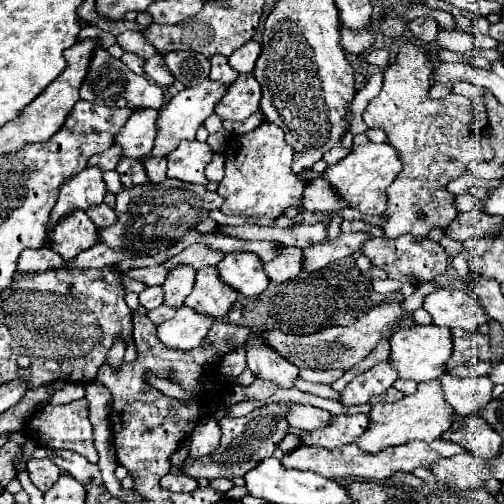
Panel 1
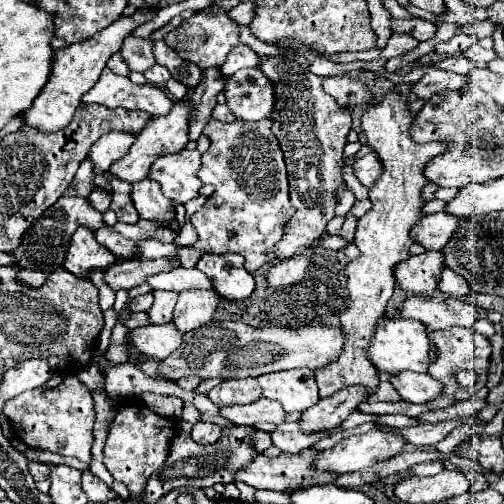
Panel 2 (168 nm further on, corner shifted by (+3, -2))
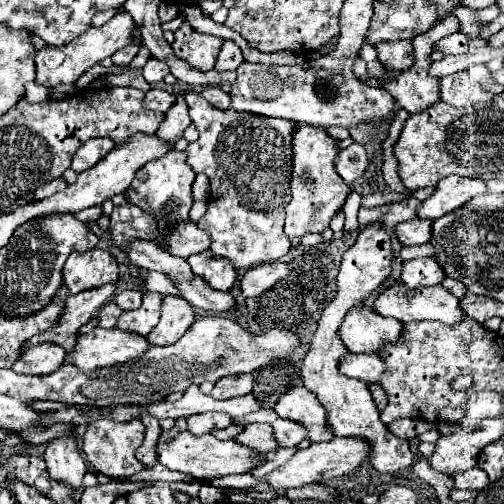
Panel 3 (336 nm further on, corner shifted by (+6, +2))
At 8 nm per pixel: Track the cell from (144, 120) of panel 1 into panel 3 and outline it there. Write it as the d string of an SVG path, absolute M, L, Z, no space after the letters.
M96 137L96 139L88 139L76 153L72 159L72 169L76 173L82 173L90 167L94 167L100 159L104 159L108 155L108 151L112 151L114 143L108 137Z

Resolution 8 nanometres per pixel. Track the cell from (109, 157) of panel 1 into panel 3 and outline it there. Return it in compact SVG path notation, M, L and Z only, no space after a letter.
M54 179L54 181L46 183L46 185L40 185L40 187L34 191L34 199L32 199L32 201L40 201L40 199L44 199L44 197L50 197L50 195L62 191L64 187L66 187L66 181L64 181L64 179Z

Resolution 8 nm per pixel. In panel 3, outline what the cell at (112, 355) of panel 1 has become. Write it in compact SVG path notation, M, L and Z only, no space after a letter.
M152 271L152 275L148 275L146 285L148 285L148 291L158 291L162 295L180 295L178 287L174 287L170 277L166 277L166 275L158 273L158 271Z

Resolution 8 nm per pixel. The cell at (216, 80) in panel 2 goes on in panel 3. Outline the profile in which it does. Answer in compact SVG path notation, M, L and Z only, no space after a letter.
M178 95L178 101L174 107L170 107L170 111L164 115L164 121L160 123L160 131L156 131L156 137L162 139L164 143L168 141L172 147L174 143L182 137L184 129L190 125L190 117L188 117L188 105L184 103L184 97Z

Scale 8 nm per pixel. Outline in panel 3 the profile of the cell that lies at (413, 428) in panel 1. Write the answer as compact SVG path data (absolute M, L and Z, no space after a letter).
M334 437L330 443L314 443L308 449L300 449L282 467L268 473L264 479L272 489L296 489L308 483L326 483L334 477L342 477L356 469L368 457L368 443L356 437Z

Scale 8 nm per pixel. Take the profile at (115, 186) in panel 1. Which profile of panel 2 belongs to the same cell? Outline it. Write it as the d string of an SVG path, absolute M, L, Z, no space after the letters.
M97 187L97 189L93 189L93 191L91 191L89 201L91 201L91 205L93 205L93 207L97 207L101 213L105 213L105 211L109 209L109 203L111 203L111 193L107 193L105 189Z

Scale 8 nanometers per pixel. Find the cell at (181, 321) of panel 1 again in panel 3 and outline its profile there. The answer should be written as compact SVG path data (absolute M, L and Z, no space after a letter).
M96 327L88 333L76 333L76 345L70 353L66 353L64 363L82 371L94 371L138 359L150 347L152 345L142 335Z

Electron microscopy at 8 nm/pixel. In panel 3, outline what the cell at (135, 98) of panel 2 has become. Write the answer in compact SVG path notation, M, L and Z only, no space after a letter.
M150 89L146 93L146 99L144 99L144 107L146 109L152 109L152 111L160 111L160 113L166 113L172 103L176 103L176 95L164 91L164 89Z

